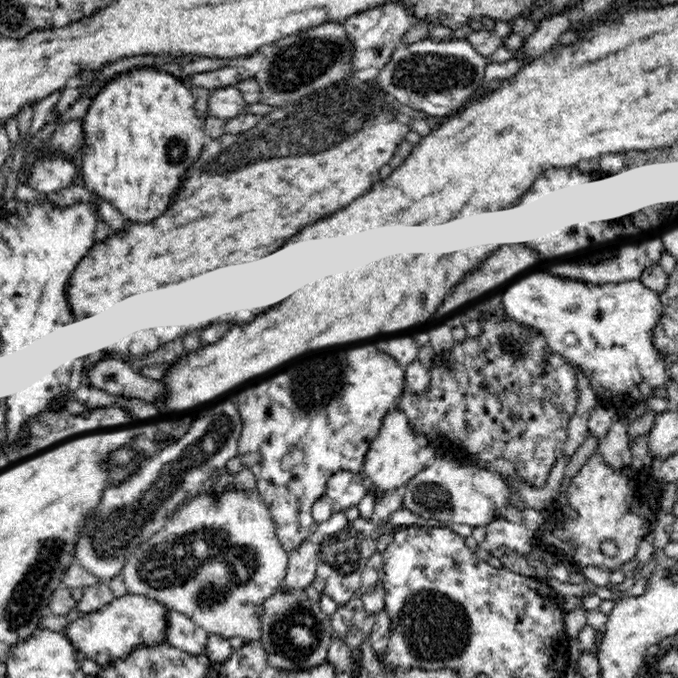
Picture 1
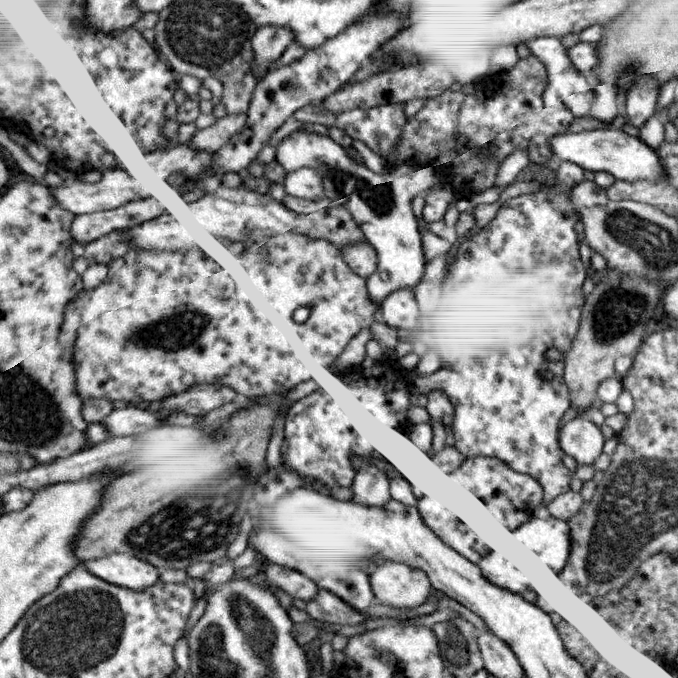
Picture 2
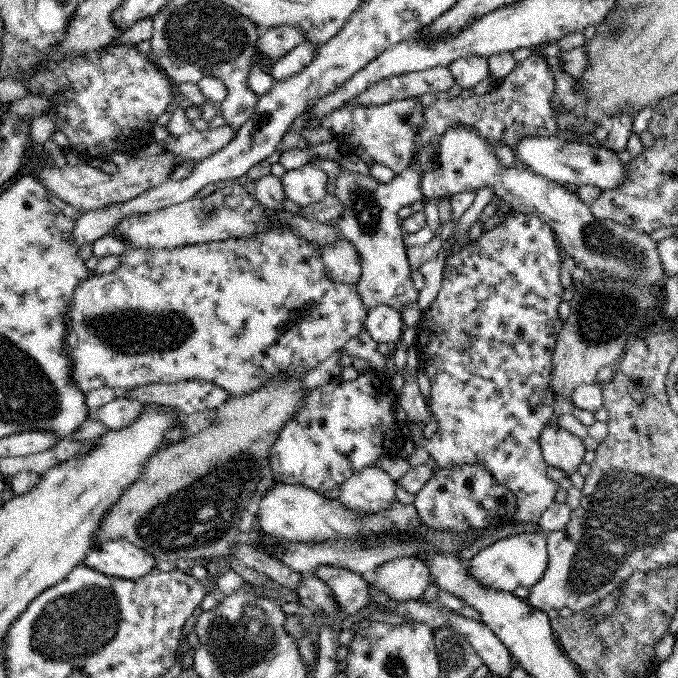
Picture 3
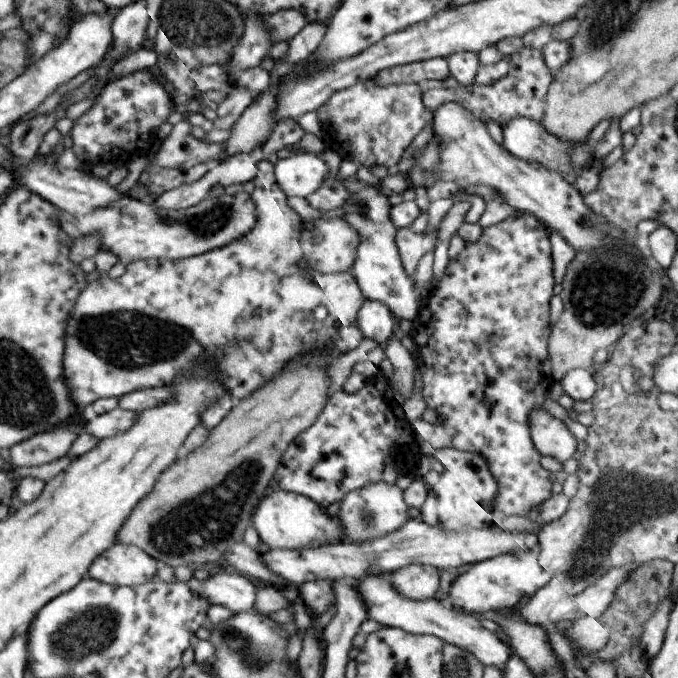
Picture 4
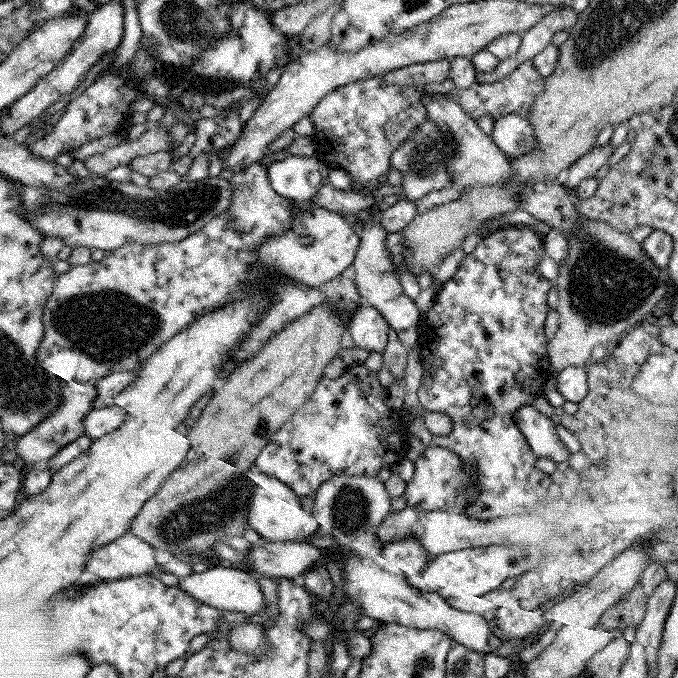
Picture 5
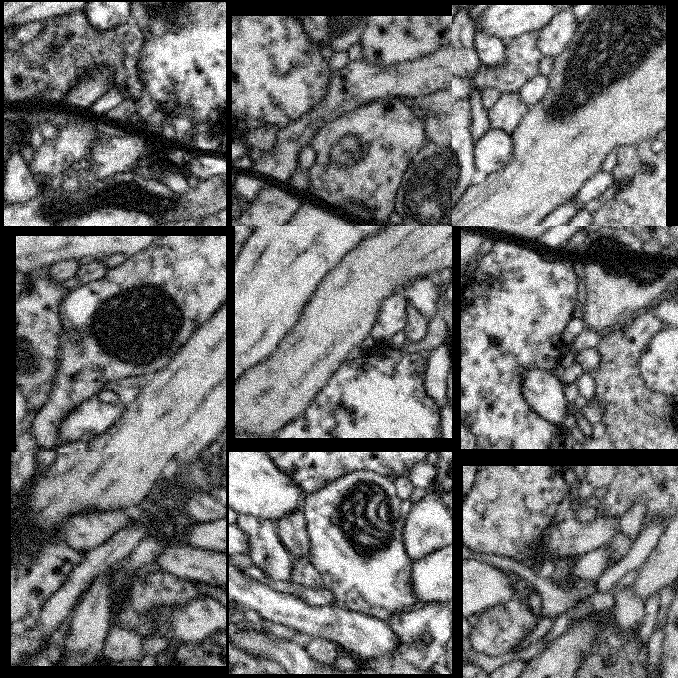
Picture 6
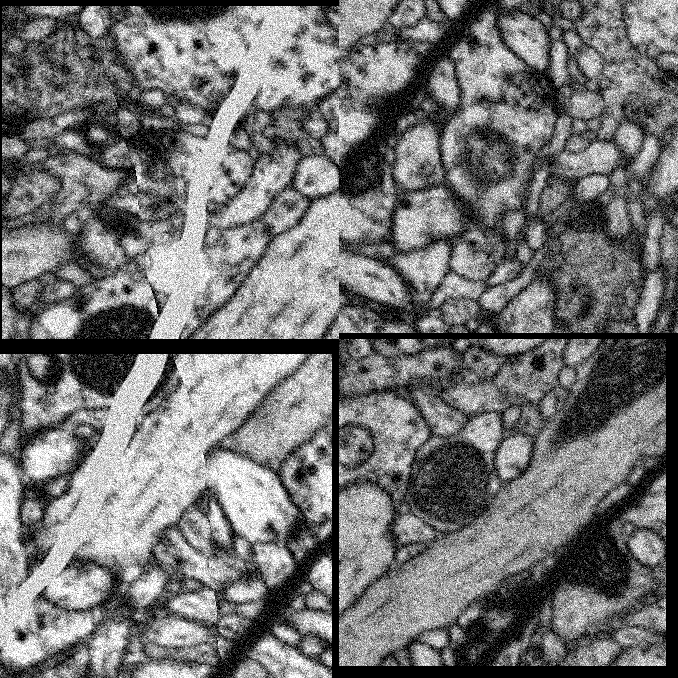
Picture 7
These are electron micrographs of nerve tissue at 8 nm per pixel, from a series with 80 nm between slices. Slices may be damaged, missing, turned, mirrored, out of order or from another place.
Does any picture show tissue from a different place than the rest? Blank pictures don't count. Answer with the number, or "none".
1

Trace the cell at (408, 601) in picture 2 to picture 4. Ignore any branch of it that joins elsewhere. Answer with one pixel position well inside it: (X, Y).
(417, 582)

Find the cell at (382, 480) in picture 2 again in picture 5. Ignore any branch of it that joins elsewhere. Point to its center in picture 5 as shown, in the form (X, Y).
(345, 512)

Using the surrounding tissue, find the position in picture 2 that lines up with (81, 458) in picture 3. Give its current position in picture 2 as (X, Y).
(72, 472)

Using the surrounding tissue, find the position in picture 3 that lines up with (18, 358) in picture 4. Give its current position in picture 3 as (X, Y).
(11, 349)

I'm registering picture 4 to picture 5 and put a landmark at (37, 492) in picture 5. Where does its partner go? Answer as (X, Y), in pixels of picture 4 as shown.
(33, 496)

